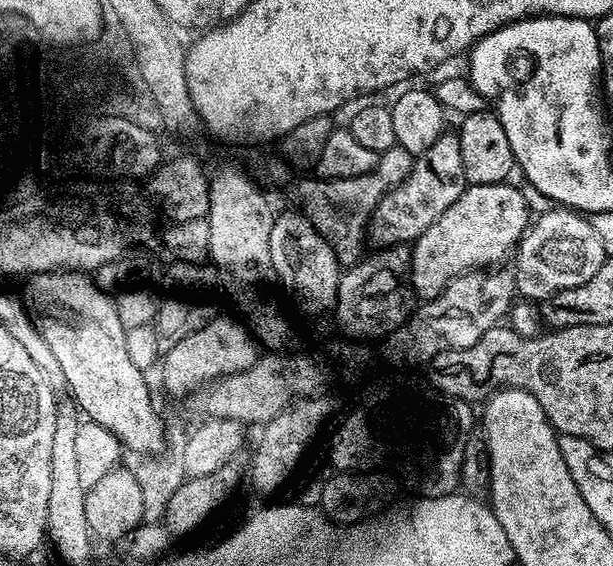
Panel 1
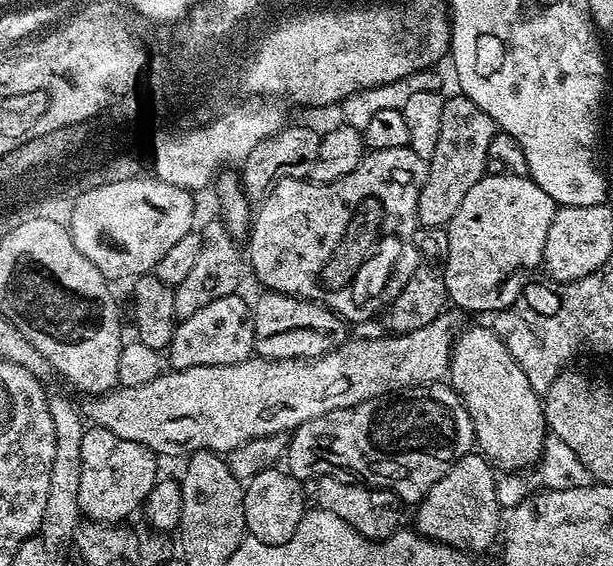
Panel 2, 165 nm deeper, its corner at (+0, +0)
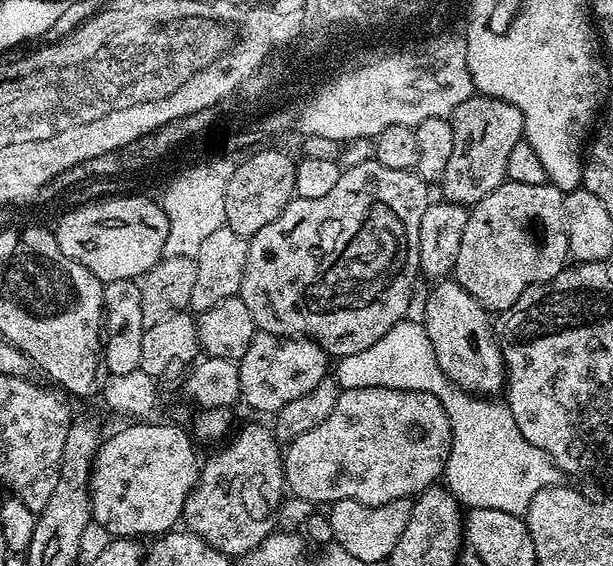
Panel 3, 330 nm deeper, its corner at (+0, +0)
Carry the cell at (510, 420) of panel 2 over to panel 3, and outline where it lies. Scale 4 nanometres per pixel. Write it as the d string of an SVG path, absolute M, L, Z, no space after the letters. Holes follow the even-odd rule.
M444 278L433 284L436 285L429 290L428 297L424 300L422 323L430 338L430 346L434 346L438 366L456 387L481 398L495 397L496 391L499 388L501 391L505 387L506 373L504 371L504 355L500 353L500 346L496 343L494 324L490 319L489 309L481 306L455 278Z

